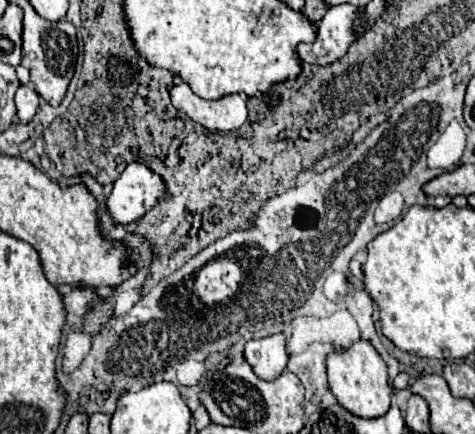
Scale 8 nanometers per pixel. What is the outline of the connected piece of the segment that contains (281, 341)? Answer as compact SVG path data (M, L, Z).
M278 333L266 339L248 341L244 347L244 359L258 377L262 377L264 381L274 381L274 377L280 377L284 373L288 363L286 337Z

